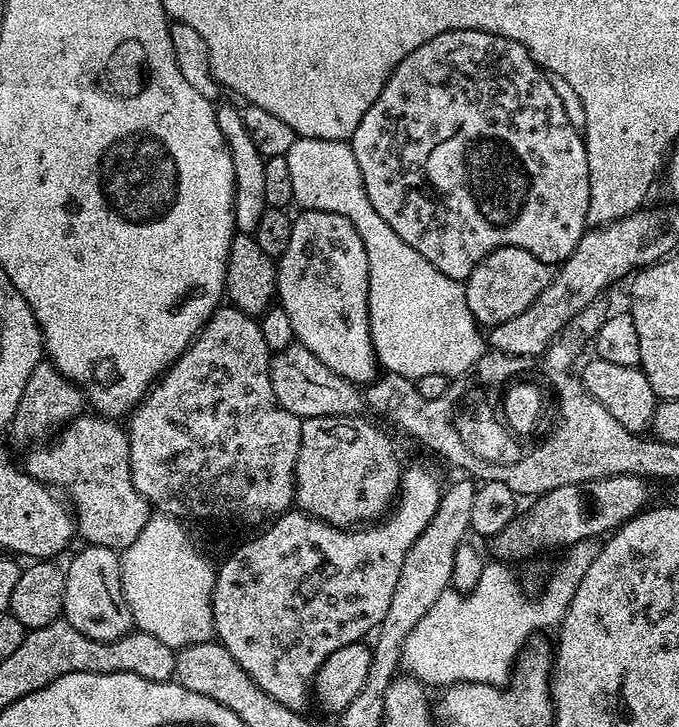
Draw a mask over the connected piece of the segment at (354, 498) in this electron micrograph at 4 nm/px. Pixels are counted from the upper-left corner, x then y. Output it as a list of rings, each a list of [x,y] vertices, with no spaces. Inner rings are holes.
[[[357,414],[355,416],[323,416],[300,421],[302,442],[296,463],[295,507],[341,530],[379,521],[393,507],[400,491],[402,464],[396,461],[396,452],[392,449],[387,434],[382,429],[375,428],[370,421],[363,420],[364,418],[363,415]]]

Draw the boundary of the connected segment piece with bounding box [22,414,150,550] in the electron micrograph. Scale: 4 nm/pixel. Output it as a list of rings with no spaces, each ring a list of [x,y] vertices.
[[[99,414],[77,416],[51,442],[33,447],[22,467],[40,484],[56,490],[68,488],[67,499],[74,509],[79,535],[84,535],[88,544],[122,550],[142,534],[150,505],[132,481],[128,433],[116,424],[115,419]]]

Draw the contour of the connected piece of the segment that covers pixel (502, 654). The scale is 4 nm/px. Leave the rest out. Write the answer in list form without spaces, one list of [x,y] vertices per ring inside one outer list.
[[[504,562],[491,563],[484,564],[474,590],[444,592],[426,610],[414,630],[406,634],[400,667],[407,675],[425,686],[466,682],[507,685],[520,649],[537,634],[548,630],[548,618],[536,622],[532,608],[524,608],[524,602],[531,602],[533,597],[527,591],[508,594],[508,576],[513,569]]]

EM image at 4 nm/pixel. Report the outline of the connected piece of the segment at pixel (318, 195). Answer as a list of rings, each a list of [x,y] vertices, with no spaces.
[[[301,136],[296,139],[294,146],[290,146],[287,157],[290,162],[290,179],[294,182],[293,201],[297,205],[300,203],[299,207],[304,210],[326,210],[330,214],[342,214],[346,218],[350,218],[350,222],[356,227],[358,234],[362,238],[362,246],[366,250],[366,258],[368,259],[370,338],[376,351],[379,367],[385,373],[393,372],[399,376],[405,376],[407,380],[413,382],[418,378],[426,378],[426,374],[442,374],[449,378],[460,378],[465,374],[471,373],[486,351],[486,336],[482,331],[481,325],[477,324],[474,314],[470,314],[470,306],[466,306],[466,294],[464,293],[463,283],[450,278],[446,274],[442,274],[442,270],[438,270],[438,266],[426,262],[426,258],[422,258],[422,254],[418,254],[418,250],[414,250],[414,246],[406,246],[406,242],[402,242],[402,238],[398,238],[398,234],[394,234],[394,230],[390,230],[390,226],[386,226],[382,214],[378,214],[378,210],[374,210],[374,206],[370,206],[370,198],[366,194],[366,186],[362,182],[362,170],[358,170],[358,158],[354,158],[354,150],[351,143],[342,140],[323,140],[322,138]]]

